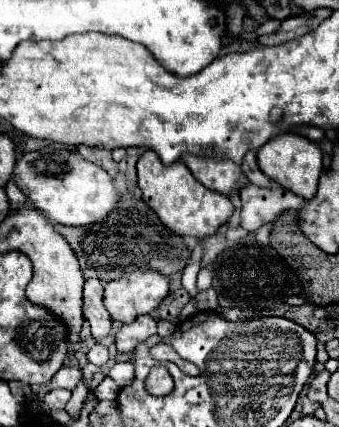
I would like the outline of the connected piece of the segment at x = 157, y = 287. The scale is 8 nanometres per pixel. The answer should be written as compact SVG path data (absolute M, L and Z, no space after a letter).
M133 271L133 273L125 273L121 279L109 281L105 285L105 307L107 307L107 311L109 311L109 315L111 315L113 321L131 323L139 315L157 309L157 305L169 293L169 283L171 283L171 279L165 277L165 275L159 275L157 271Z

